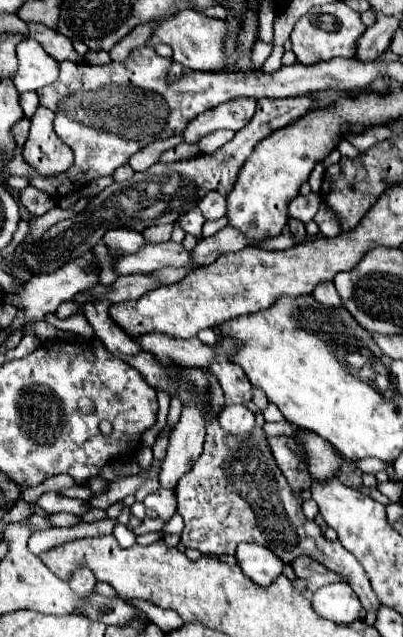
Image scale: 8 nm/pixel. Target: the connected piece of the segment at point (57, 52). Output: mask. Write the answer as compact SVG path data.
M30 22L27 23L29 27L29 37L39 41L41 47L57 61L75 61L75 63L81 63L83 59L77 55L77 51L73 49L71 41L65 39L63 35L57 35L57 31L53 29L47 29L43 27L43 24Z

